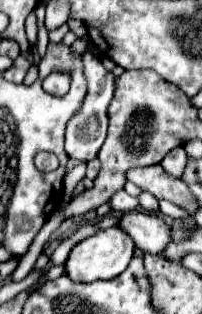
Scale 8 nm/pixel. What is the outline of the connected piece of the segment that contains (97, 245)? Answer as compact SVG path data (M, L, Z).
M109 227L105 231L99 231L93 237L87 237L83 241L79 241L71 249L71 253L69 253L69 257L63 265L65 265L65 273L71 281L91 283L91 281L113 279L113 277L121 275L127 269L131 257L133 257L133 243L131 243L129 235L125 235L123 231L117 231L115 227Z

